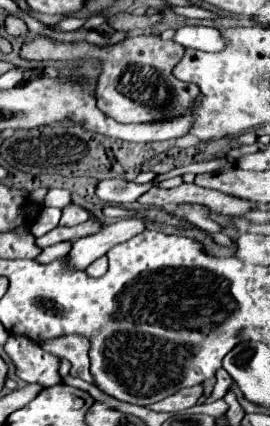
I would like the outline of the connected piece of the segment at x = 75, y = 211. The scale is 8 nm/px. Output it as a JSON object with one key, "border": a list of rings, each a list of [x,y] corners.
{"border":[[[72,202],[70,205],[63,208],[59,226],[72,227],[80,223],[83,223],[88,219],[89,219],[88,211],[85,208],[78,206]]]}

